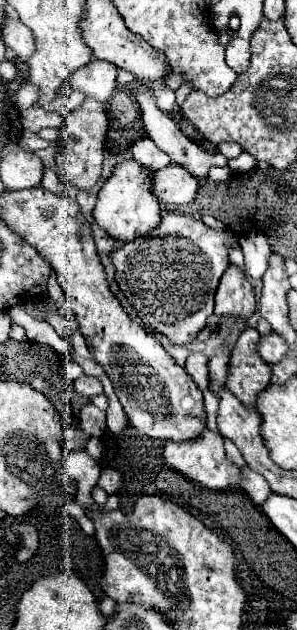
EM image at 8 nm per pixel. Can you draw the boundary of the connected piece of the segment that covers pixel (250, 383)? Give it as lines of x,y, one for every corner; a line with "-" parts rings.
247,326
233,348
231,356
231,370
229,378
225,382
227,390
237,396
237,400
247,406
255,408
257,406
257,396
263,392
271,380
271,368
259,358
257,354
257,342
259,342
259,332
257,328

